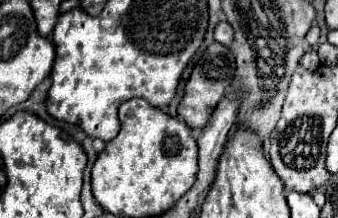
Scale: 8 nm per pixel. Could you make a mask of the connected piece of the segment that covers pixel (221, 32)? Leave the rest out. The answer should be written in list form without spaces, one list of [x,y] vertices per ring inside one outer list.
[[[221,21],[221,23],[217,23],[213,37],[221,45],[231,45],[231,41],[233,41],[233,29],[227,25],[227,21]]]

